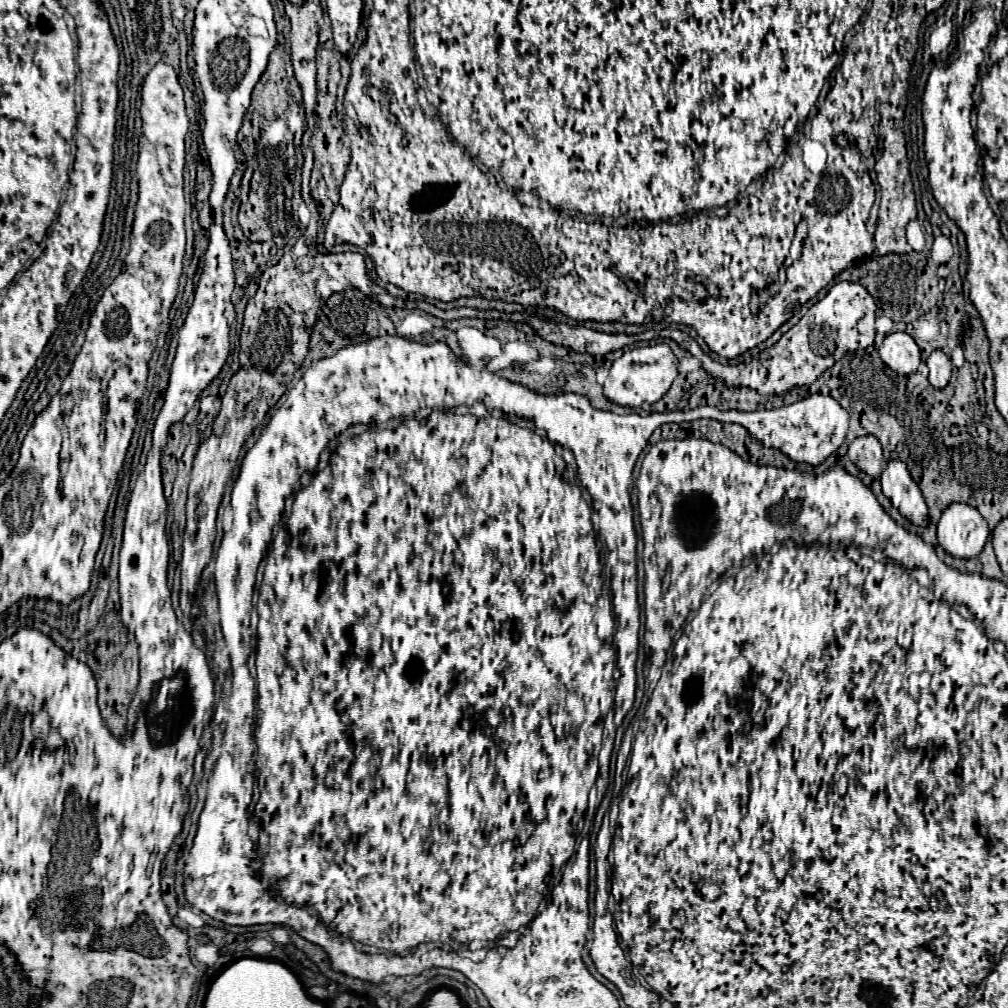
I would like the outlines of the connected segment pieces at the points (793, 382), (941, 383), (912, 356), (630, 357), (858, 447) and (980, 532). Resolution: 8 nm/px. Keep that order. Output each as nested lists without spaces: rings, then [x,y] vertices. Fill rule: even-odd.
[[[838,282],[836,286],[830,288],[830,292],[826,294],[826,298],[822,298],[820,302],[816,302],[802,318],[796,326],[792,326],[774,346],[766,348],[760,352],[758,362],[750,362],[750,364],[738,364],[738,366],[722,366],[720,362],[714,362],[708,354],[702,352],[702,348],[696,344],[696,340],[690,338],[690,354],[696,356],[702,362],[702,368],[712,376],[718,378],[720,382],[724,382],[728,388],[752,388],[758,390],[758,394],[762,396],[774,396],[774,394],[788,394],[792,388],[796,386],[806,386],[812,384],[818,376],[822,376],[822,372],[826,372],[828,368],[832,368],[846,352],[854,352],[858,348],[868,348],[874,344],[874,320],[876,320],[876,304],[872,300],[872,296],[868,294],[868,290],[858,284],[858,282]]]
[[[934,350],[930,354],[930,358],[926,360],[926,364],[928,364],[928,370],[930,370],[930,376],[928,376],[930,384],[934,388],[944,388],[948,384],[950,376],[952,376],[952,362],[950,362],[950,358],[942,350]]]
[[[892,332],[880,344],[880,358],[898,374],[914,374],[920,366],[920,348],[906,332]]]
[[[652,344],[628,350],[618,360],[612,362],[610,374],[604,382],[604,396],[614,404],[630,408],[640,408],[642,404],[654,404],[668,392],[672,380],[676,378],[678,374],[676,364],[678,360],[668,344]]]
[[[860,436],[848,446],[848,458],[868,476],[880,478],[886,462],[882,458],[880,442],[874,436]]]
[[[950,504],[938,522],[938,544],[954,558],[974,558],[982,552],[990,528],[970,504]]]

